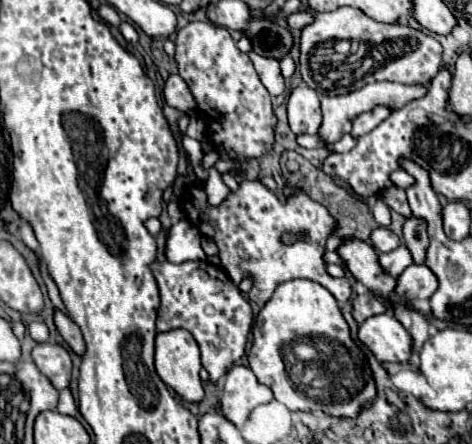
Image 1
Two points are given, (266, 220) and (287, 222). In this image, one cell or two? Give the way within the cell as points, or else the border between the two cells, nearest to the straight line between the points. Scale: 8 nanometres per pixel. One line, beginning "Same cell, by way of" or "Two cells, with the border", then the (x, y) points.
Same cell, by way of (284, 218)

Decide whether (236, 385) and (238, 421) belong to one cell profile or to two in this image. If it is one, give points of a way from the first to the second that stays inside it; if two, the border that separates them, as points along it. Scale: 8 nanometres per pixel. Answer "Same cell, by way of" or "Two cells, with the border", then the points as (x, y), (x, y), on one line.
Same cell, by way of (238, 403)

